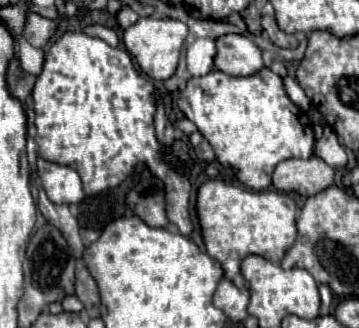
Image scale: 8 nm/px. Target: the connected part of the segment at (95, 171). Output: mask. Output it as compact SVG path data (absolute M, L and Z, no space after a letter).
M67 31L57 39L45 57L41 75L33 87L33 111L35 111L35 141L39 145L39 157L73 167L83 181L87 195L97 195L105 189L121 185L137 163L145 163L155 177L165 183L167 215L181 235L191 237L193 223L189 217L189 191L191 185L183 173L175 173L171 165L159 161L159 143L155 141L153 117L157 111L159 91L149 77L143 77L133 67L133 59L125 49L113 49L99 37L89 37L83 31Z

